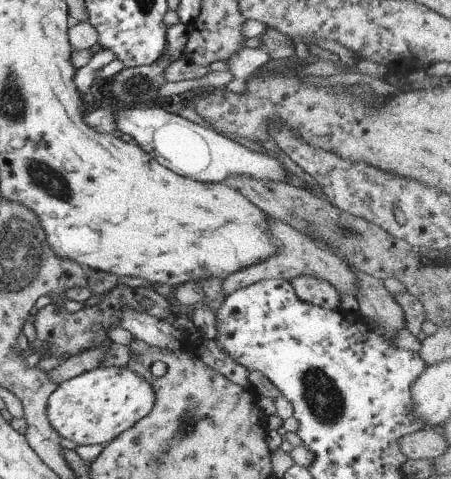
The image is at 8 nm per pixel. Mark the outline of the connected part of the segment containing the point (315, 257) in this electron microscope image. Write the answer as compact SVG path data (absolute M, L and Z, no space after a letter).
M270 217L268 226L270 226L270 232L272 232L272 241L278 246L278 254L267 261L260 262L260 264L230 274L222 284L225 297L234 294L236 290L252 286L252 284L260 282L260 280L282 279L291 281L299 276L313 276L325 280L328 284L332 284L340 294L352 294L352 296L355 296L356 290L358 290L358 280L356 280L356 274L354 274L355 270L342 257L328 248L320 246L313 238L298 232L297 228L288 226L284 222Z

